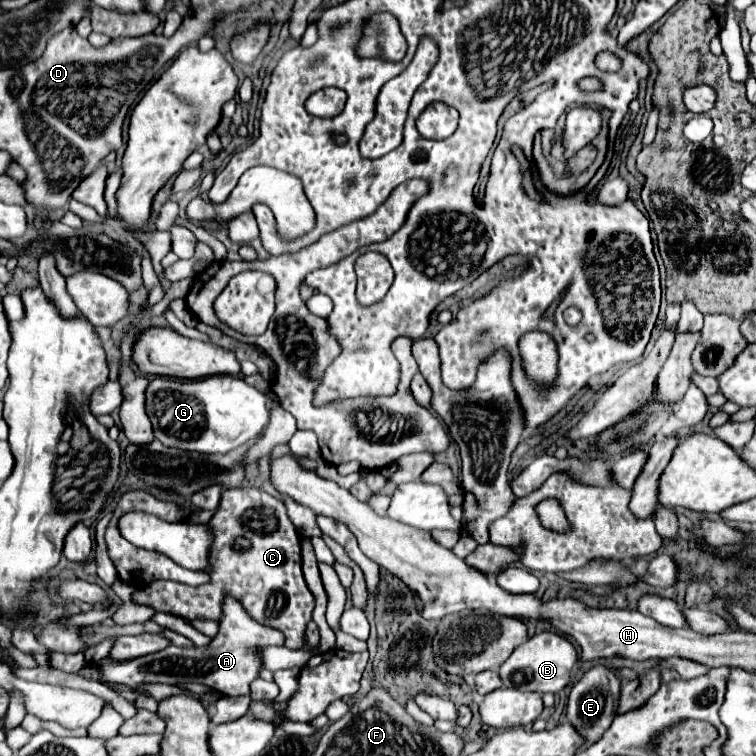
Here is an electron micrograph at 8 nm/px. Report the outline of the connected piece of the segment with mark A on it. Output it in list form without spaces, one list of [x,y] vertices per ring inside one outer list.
[[[225,598],[223,612],[225,612],[225,620],[219,622],[219,634],[207,646],[203,648],[167,646],[161,652],[155,652],[151,656],[141,656],[135,660],[127,660],[127,662],[115,662],[111,658],[103,658],[99,666],[99,670],[103,672],[103,678],[109,682],[131,686],[131,688],[137,684],[145,684],[145,682],[165,682],[165,684],[199,682],[199,684],[215,688],[223,696],[249,694],[249,684],[257,678],[257,672],[261,668],[257,648],[265,644],[281,646],[283,634],[279,630],[257,624],[253,618],[249,618],[243,606],[233,598]]]

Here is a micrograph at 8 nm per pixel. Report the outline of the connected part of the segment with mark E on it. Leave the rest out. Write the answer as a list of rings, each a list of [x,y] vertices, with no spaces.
[[[593,666],[591,670],[583,672],[581,680],[571,688],[565,712],[567,722],[573,724],[573,728],[577,728],[581,736],[585,736],[585,744],[581,744],[577,752],[583,752],[603,736],[603,732],[611,726],[617,714],[617,702],[619,702],[619,678],[611,670],[607,670],[605,666]]]

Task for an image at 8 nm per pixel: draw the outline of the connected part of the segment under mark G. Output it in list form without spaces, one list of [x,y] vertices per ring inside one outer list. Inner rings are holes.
[[[151,376],[145,392],[145,410],[161,444],[203,454],[227,454],[253,440],[267,424],[265,394],[239,376],[209,376],[187,382],[167,376]]]

